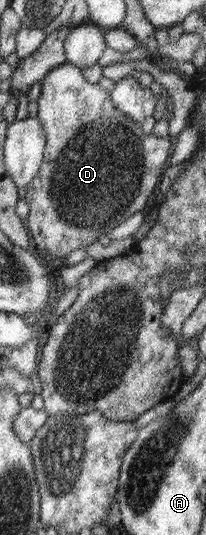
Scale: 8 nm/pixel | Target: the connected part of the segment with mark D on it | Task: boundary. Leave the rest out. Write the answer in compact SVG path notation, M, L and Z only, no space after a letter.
M66 62L56 67L41 84L37 119L45 132L46 142L39 173L25 188L24 198L29 204L26 226L33 245L50 253L52 261L58 263L72 251L94 243L98 235L104 235L146 207L170 155L170 138L142 133L140 123L116 108L110 91L101 85L88 83L75 64Z

